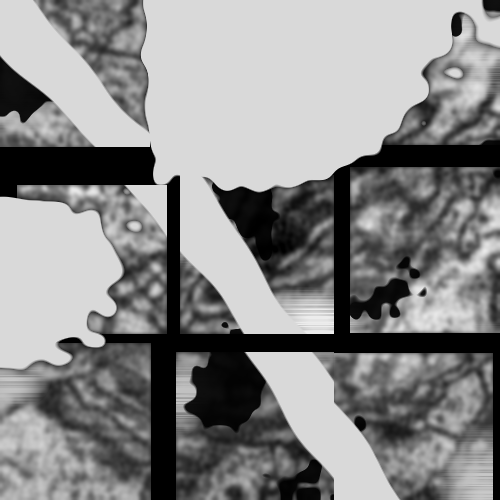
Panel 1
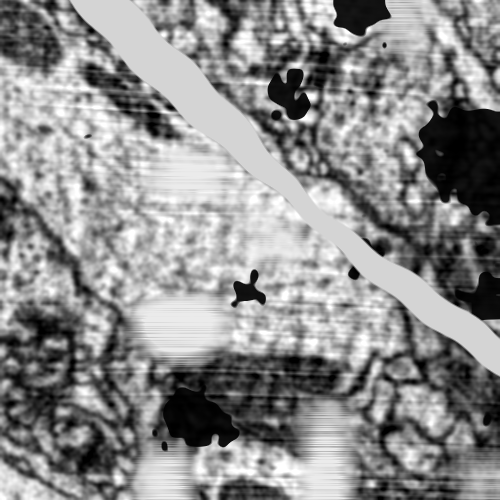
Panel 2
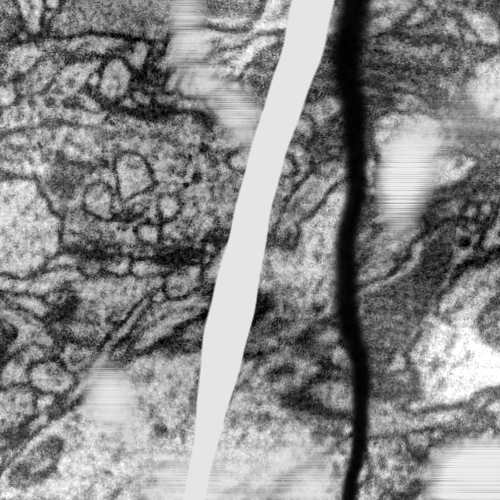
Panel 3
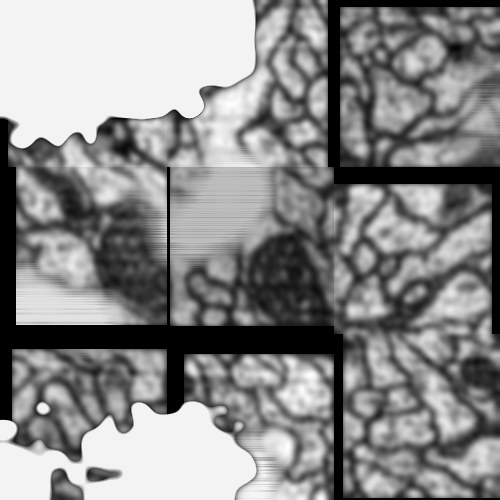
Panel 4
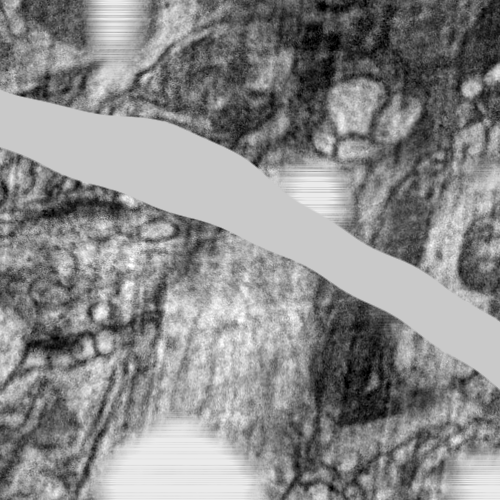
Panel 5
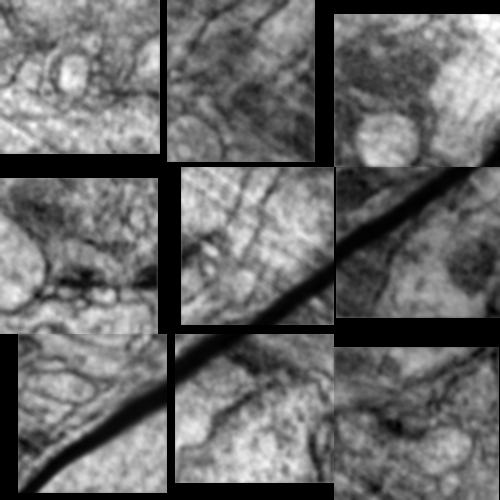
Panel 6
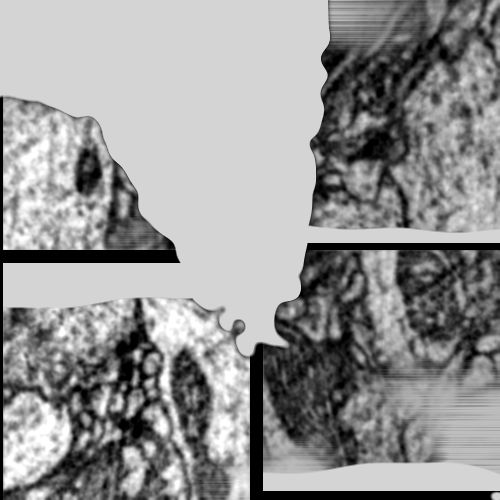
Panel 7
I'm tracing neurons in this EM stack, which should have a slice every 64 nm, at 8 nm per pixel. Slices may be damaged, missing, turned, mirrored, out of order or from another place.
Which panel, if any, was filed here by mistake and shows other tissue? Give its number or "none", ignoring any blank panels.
4

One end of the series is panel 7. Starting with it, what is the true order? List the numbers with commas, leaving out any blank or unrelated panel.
7, 2, 5, 3, 6, 1

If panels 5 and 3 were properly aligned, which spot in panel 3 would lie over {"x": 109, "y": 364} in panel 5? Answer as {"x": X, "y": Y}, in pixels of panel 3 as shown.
{"x": 140, "y": 284}

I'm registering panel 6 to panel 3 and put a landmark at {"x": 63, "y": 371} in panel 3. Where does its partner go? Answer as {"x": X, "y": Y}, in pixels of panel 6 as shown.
{"x": 84, "y": 384}

